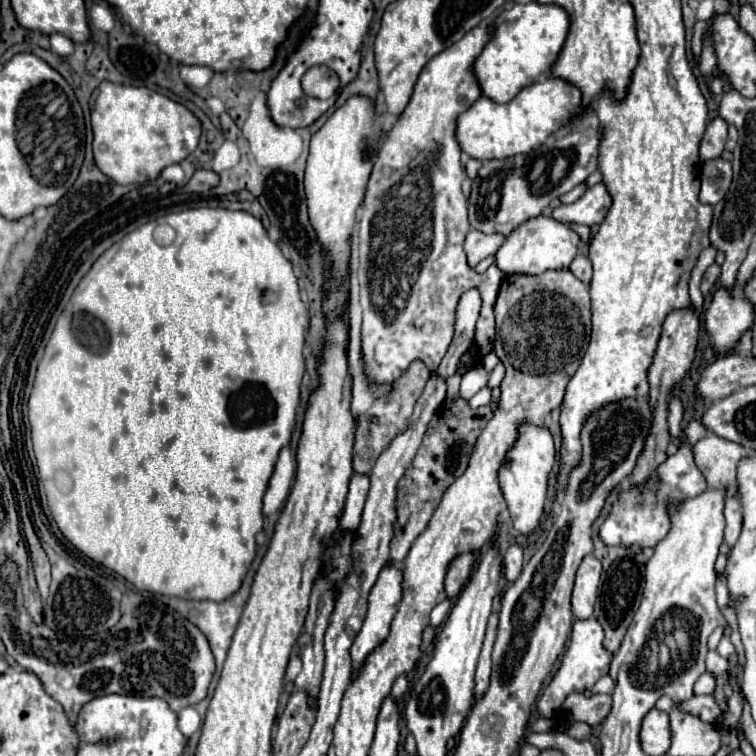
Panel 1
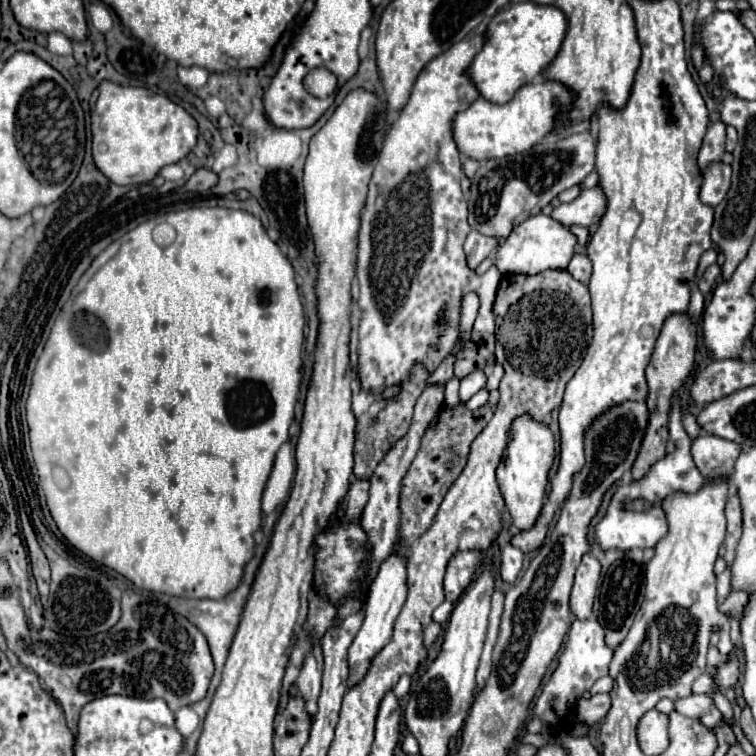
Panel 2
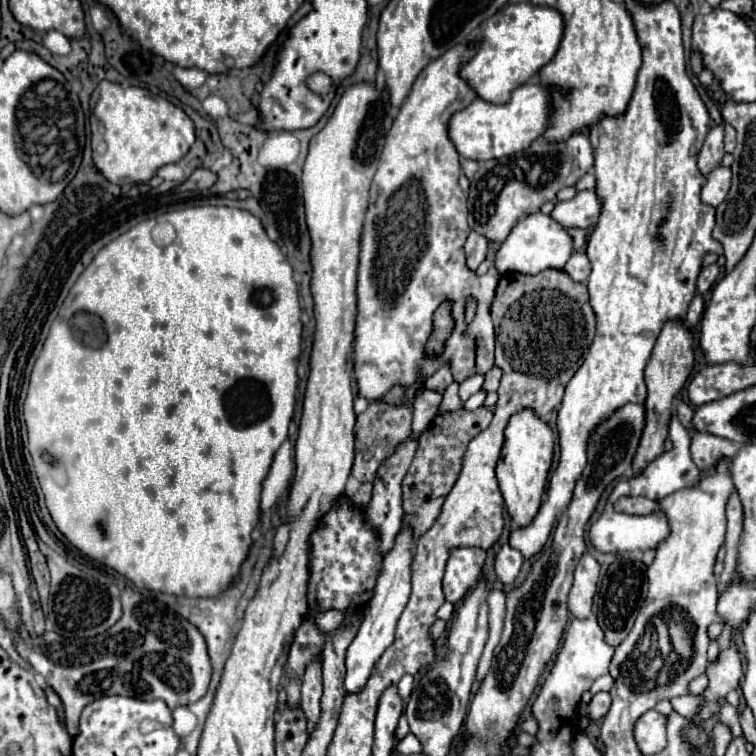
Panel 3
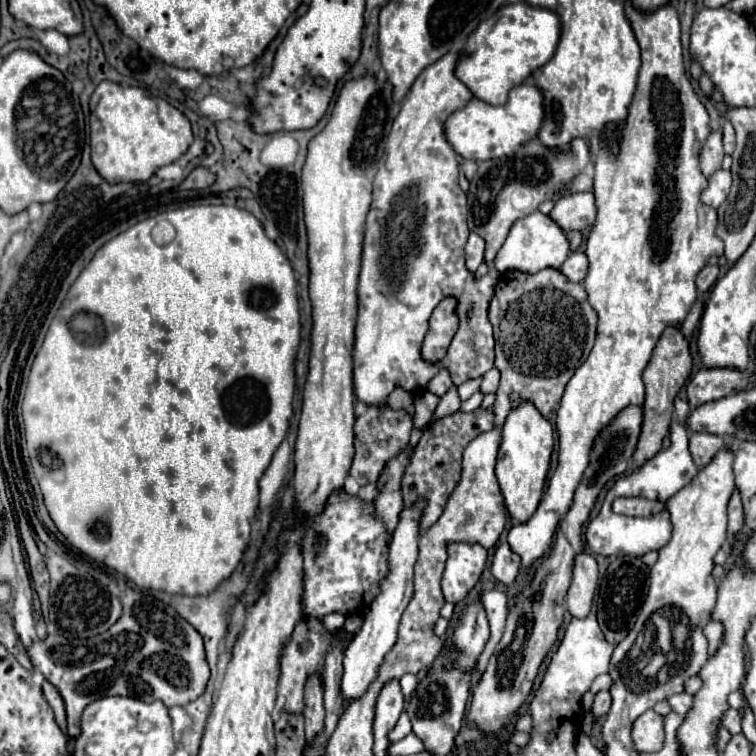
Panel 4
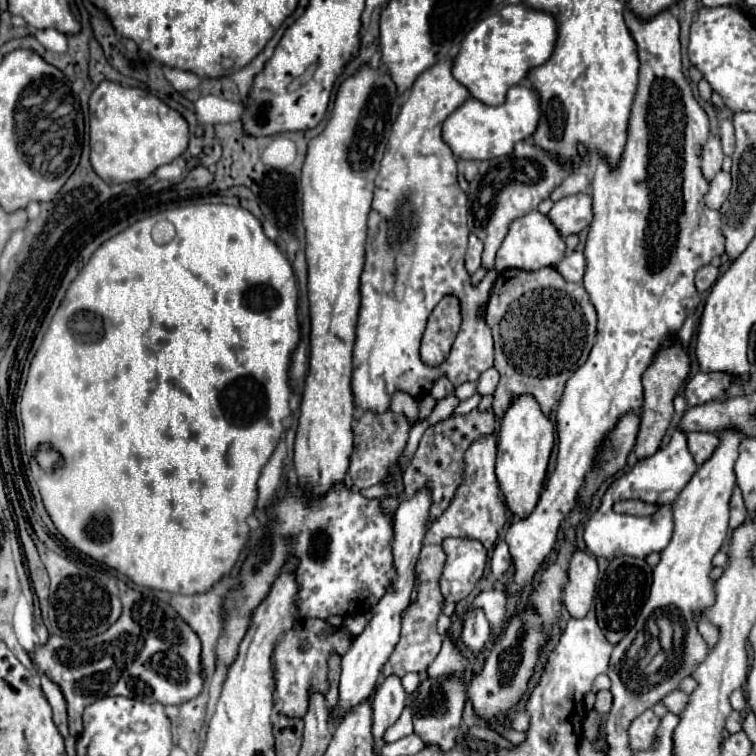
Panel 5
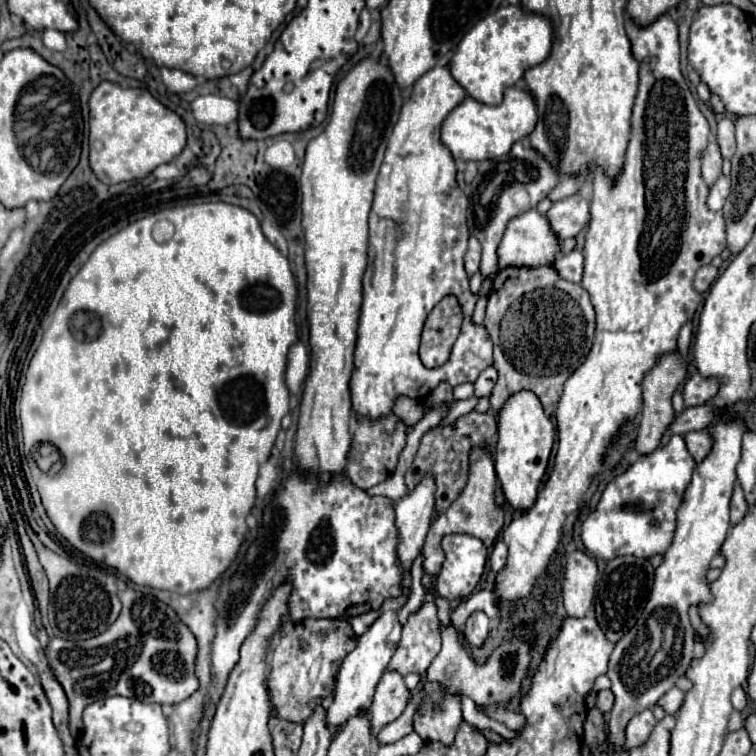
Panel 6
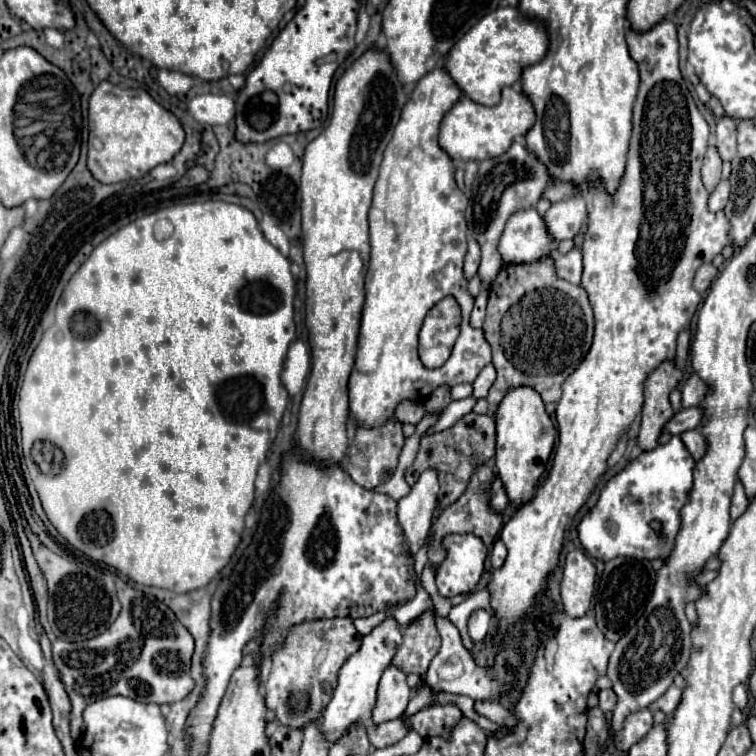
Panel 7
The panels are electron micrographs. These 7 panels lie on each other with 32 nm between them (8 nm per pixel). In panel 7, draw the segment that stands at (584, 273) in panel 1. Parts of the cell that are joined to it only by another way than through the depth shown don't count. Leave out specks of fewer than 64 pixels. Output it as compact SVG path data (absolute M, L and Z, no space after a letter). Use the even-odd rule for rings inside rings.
M572 248L568 254L556 258L556 274L572 284L580 284L582 276L582 254L578 248Z

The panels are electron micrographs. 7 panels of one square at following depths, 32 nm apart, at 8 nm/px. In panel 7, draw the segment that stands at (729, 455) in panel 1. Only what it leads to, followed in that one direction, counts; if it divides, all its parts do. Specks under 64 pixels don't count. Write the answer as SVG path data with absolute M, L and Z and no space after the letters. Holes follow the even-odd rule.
M686 430L680 434L684 446L688 448L688 452L692 454L694 460L700 460L706 452L706 438L698 432L698 430Z

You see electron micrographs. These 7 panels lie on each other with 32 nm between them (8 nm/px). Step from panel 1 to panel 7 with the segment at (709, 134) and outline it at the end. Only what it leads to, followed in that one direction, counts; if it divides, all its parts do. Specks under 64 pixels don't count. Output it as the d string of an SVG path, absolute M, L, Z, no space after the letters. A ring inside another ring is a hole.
M710 146L702 164L702 182L708 192L714 192L714 188L718 186L718 180L722 180L720 174L722 174L722 158L718 156L718 150Z

